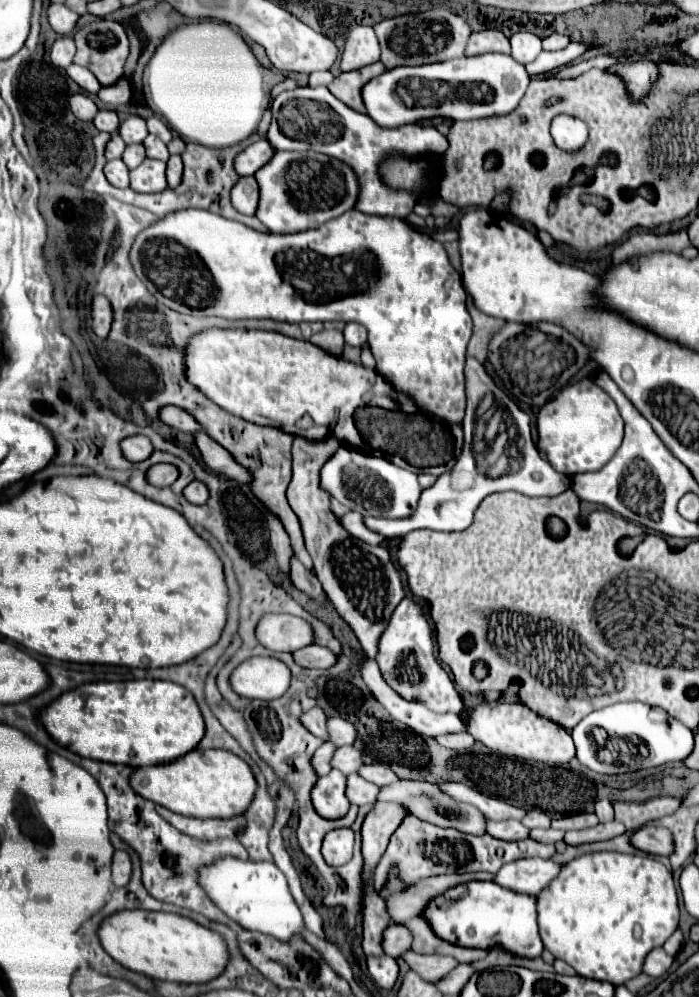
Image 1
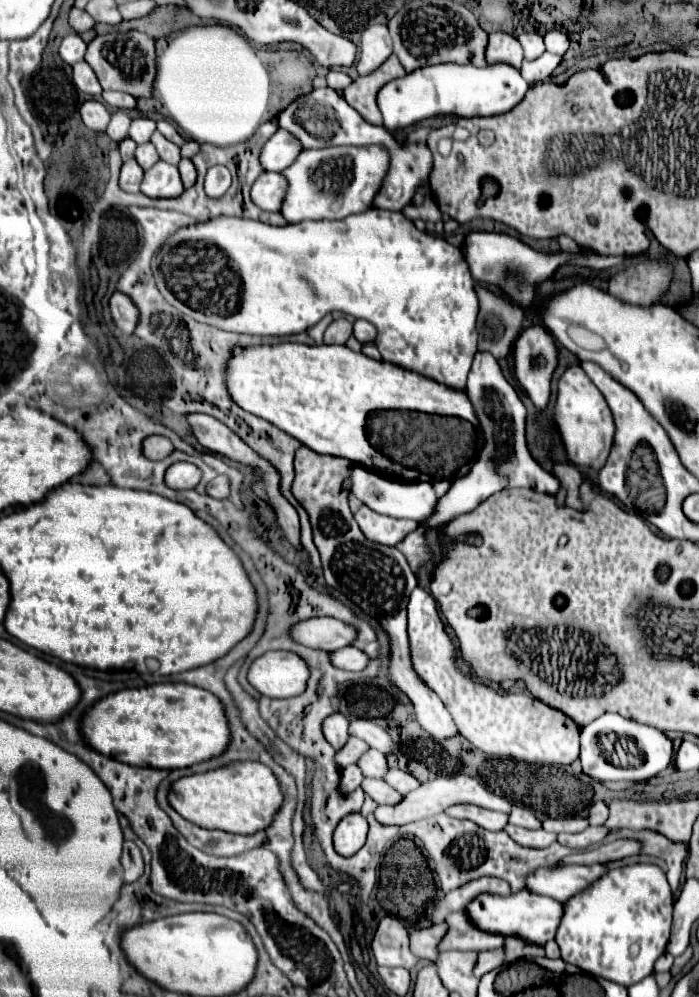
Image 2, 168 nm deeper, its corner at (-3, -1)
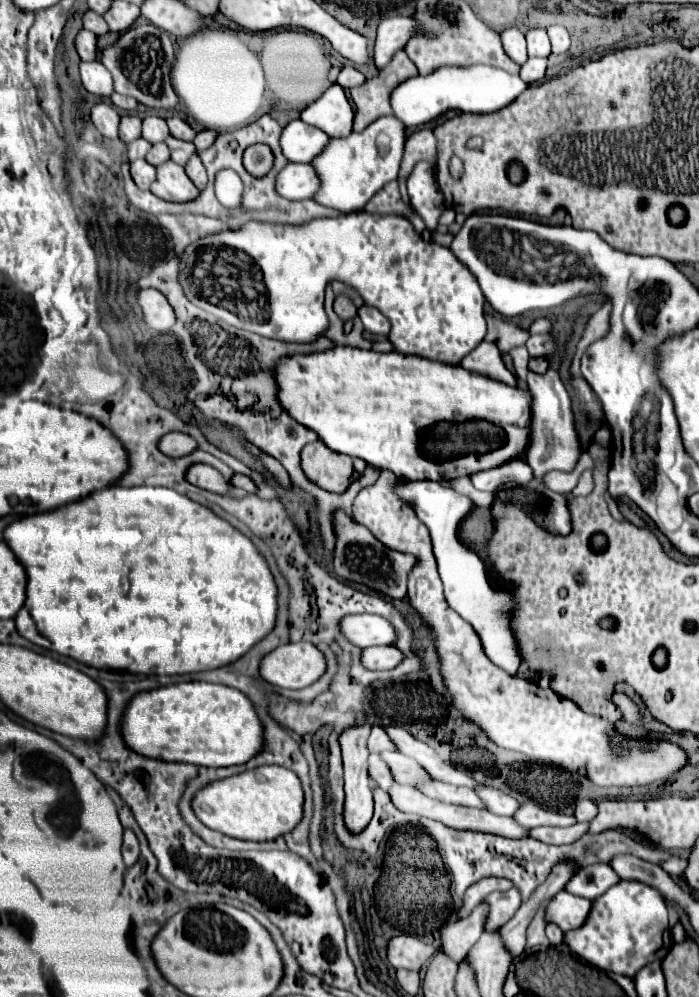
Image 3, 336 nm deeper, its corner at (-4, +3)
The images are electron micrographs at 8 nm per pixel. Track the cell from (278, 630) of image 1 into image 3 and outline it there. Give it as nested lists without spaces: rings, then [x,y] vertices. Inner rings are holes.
[[[374,614],[344,616],[338,622],[338,626],[340,626],[342,636],[358,648],[376,646],[376,644],[390,646],[396,640],[396,632],[390,626],[390,622],[384,620],[382,616],[374,616]]]

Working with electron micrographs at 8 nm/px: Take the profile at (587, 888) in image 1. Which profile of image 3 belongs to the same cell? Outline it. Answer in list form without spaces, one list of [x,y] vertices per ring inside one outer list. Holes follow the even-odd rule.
[[[620,880],[620,884],[592,900],[592,910],[584,924],[564,932],[564,944],[600,970],[634,978],[646,964],[662,960],[672,948],[668,908],[662,892],[638,880]]]

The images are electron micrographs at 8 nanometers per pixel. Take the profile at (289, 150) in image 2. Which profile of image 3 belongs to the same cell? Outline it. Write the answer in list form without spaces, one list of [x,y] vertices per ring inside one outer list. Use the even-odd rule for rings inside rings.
[[[302,120],[290,122],[280,136],[280,148],[288,162],[310,162],[312,156],[320,154],[324,144],[328,144],[324,132],[304,124]]]

